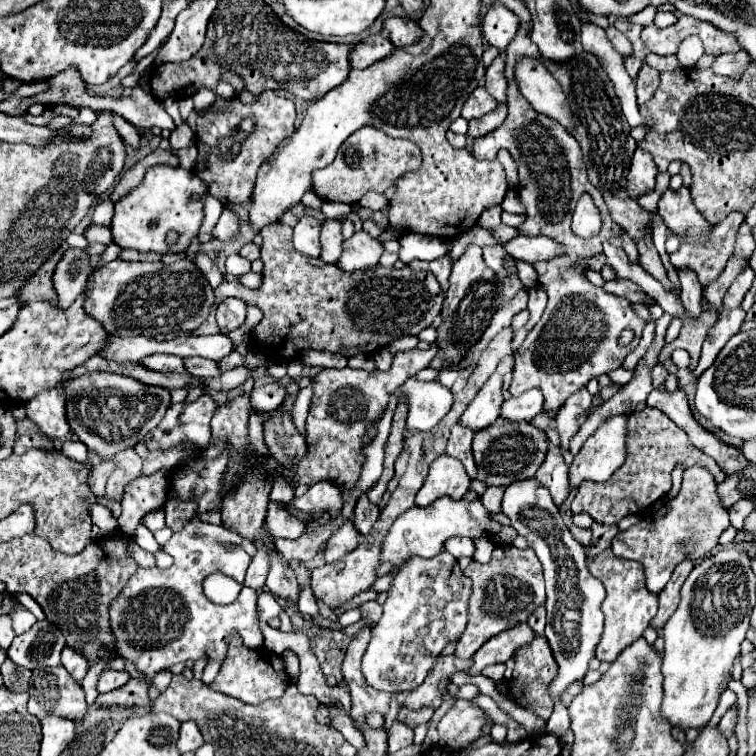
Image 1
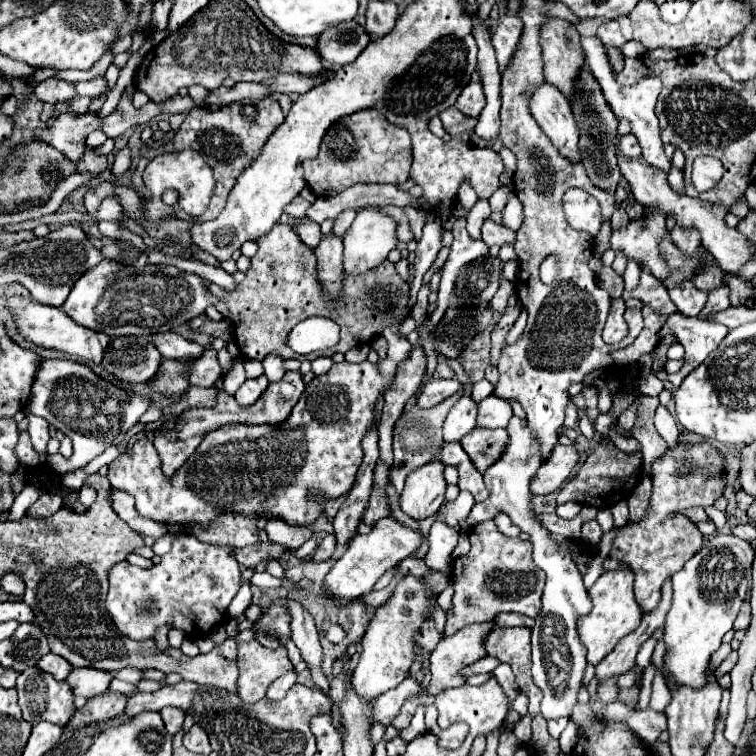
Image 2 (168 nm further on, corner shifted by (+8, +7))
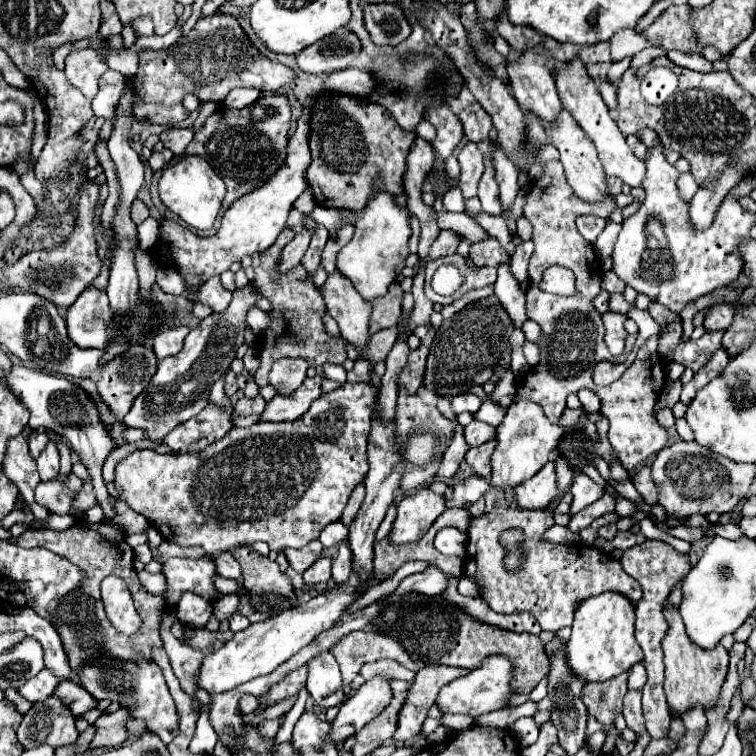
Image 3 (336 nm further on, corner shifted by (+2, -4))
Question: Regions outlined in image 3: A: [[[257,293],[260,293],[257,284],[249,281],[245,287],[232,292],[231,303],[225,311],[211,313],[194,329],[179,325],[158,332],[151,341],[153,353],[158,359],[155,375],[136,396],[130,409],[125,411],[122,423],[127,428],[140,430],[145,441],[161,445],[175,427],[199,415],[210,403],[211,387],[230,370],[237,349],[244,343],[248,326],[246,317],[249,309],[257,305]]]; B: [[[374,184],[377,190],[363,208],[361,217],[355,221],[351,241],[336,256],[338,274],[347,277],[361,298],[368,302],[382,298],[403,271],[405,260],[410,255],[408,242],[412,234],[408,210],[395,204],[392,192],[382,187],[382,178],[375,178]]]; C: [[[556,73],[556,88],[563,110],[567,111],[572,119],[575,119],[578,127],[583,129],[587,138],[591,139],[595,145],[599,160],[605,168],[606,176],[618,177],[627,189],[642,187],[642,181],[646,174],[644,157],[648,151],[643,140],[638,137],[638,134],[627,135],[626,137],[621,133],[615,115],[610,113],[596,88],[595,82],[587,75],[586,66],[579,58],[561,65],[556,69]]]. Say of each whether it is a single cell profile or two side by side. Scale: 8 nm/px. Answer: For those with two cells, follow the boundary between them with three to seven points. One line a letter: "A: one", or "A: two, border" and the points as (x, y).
A: two, border (191, 329), (184, 337), (179, 350), (158, 362)
B: one
C: two, border (626, 137), (626, 144), (643, 160)

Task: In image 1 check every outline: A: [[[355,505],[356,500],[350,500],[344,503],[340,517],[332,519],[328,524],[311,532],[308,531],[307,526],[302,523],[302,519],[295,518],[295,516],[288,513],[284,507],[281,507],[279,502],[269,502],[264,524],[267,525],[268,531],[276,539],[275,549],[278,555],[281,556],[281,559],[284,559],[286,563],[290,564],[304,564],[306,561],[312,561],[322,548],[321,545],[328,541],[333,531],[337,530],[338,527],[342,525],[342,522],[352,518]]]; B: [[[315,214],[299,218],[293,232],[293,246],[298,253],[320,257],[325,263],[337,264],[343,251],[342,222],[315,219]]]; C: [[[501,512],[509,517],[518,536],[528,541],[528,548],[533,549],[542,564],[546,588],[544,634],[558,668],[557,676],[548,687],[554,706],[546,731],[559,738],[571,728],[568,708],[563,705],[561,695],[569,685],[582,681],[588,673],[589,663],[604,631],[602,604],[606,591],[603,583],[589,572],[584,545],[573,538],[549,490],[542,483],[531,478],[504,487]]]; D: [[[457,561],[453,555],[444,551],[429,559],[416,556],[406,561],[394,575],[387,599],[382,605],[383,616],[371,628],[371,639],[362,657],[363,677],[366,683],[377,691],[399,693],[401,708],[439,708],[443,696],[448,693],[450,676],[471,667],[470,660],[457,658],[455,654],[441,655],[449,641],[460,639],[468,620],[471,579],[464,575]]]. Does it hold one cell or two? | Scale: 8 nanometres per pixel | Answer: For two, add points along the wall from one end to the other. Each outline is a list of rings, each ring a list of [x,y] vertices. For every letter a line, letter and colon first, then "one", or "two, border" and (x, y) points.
A: two, border (307, 531), (296, 538), (278, 537), (276, 539)
B: two, border (323, 220), (319, 236), (320, 256)
C: one
D: two, border (440, 654), (420, 684), (400, 695)

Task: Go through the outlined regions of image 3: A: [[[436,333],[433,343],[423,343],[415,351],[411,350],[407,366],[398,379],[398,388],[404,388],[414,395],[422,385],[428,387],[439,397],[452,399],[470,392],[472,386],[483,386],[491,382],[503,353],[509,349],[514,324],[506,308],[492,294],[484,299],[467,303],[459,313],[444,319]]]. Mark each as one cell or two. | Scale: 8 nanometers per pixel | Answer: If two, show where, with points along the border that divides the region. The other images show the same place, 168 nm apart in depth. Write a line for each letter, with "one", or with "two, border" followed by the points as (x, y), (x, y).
A: two, border (428, 344), (425, 364), (422, 384)

